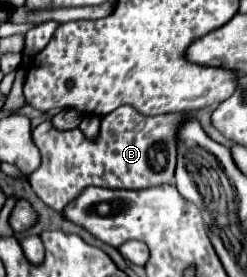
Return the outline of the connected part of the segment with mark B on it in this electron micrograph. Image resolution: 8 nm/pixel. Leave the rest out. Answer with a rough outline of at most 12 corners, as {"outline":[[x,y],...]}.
{"outline":[[131,106],[101,134],[33,130],[33,192],[57,212],[89,186],[173,184],[187,112]]}

